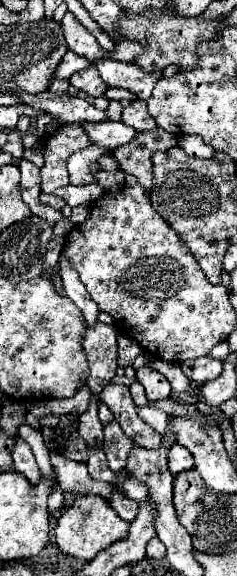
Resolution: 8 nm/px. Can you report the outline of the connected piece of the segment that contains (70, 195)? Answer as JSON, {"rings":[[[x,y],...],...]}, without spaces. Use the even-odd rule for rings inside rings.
{"rings":[[[69,184],[69,186],[57,188],[53,194],[59,196],[59,198],[63,198],[73,208],[73,206],[79,206],[79,204],[95,202],[103,194],[103,188],[99,184],[83,184],[83,186]]]}

